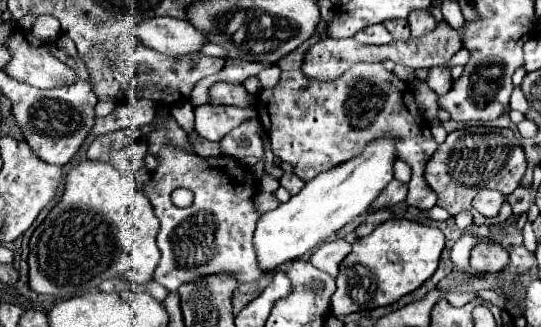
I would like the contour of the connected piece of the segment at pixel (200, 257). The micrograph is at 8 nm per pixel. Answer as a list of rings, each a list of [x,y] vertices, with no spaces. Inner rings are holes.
[[[171,143],[161,147],[157,163],[151,179],[143,183],[143,193],[151,199],[161,221],[157,233],[161,261],[153,279],[169,291],[177,291],[185,283],[217,273],[227,273],[239,283],[253,283],[263,277],[253,247],[253,231],[261,213],[255,209],[257,181],[251,169],[229,155],[199,157]],[[177,187],[187,187],[195,193],[191,207],[179,209],[171,203],[171,193]]]

